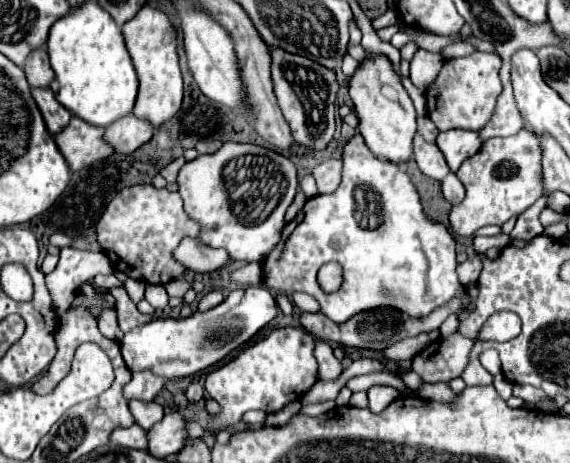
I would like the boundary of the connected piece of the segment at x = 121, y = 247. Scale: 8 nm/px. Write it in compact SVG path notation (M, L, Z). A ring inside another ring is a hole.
M145 183L125 187L111 199L97 223L97 243L111 259L115 271L149 285L165 285L187 273L187 269L173 257L173 251L185 235L197 237L199 231L199 223L185 213L181 195L167 187L157 189L151 183Z

